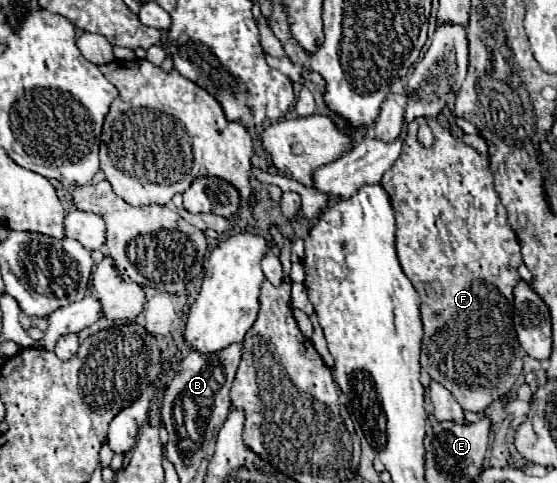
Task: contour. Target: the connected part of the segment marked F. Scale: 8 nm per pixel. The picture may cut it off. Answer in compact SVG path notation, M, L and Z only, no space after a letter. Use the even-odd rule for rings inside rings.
M417 117L407 125L401 155L383 175L381 187L387 191L397 219L397 255L401 269L421 297L421 319L425 327L421 367L431 379L451 391L465 411L479 413L503 397L523 371L521 347L511 319L513 287L521 279L517 273L517 267L523 263L521 245L507 221L499 195L495 197L489 159L455 139L439 121ZM421 125L433 129L435 143L431 147L423 147L417 139Z

